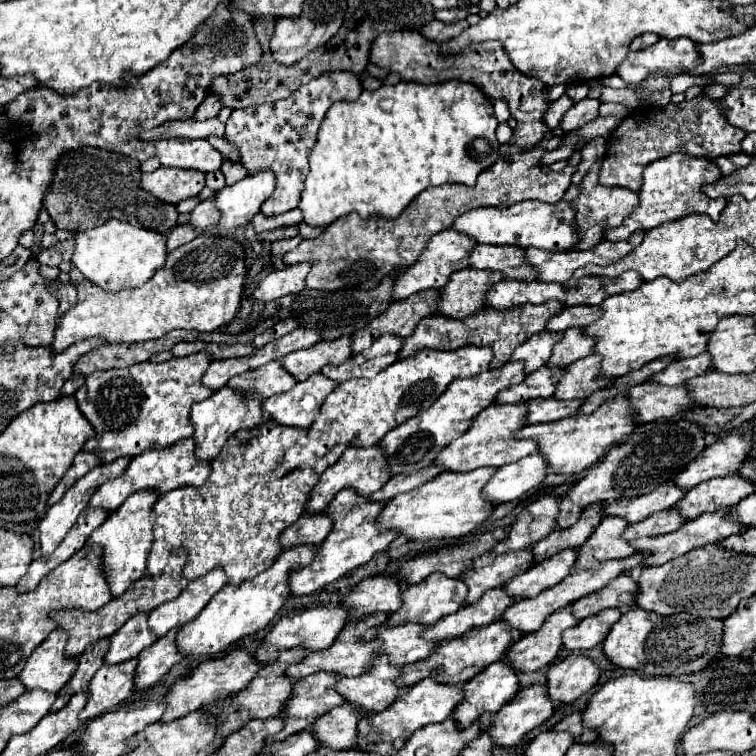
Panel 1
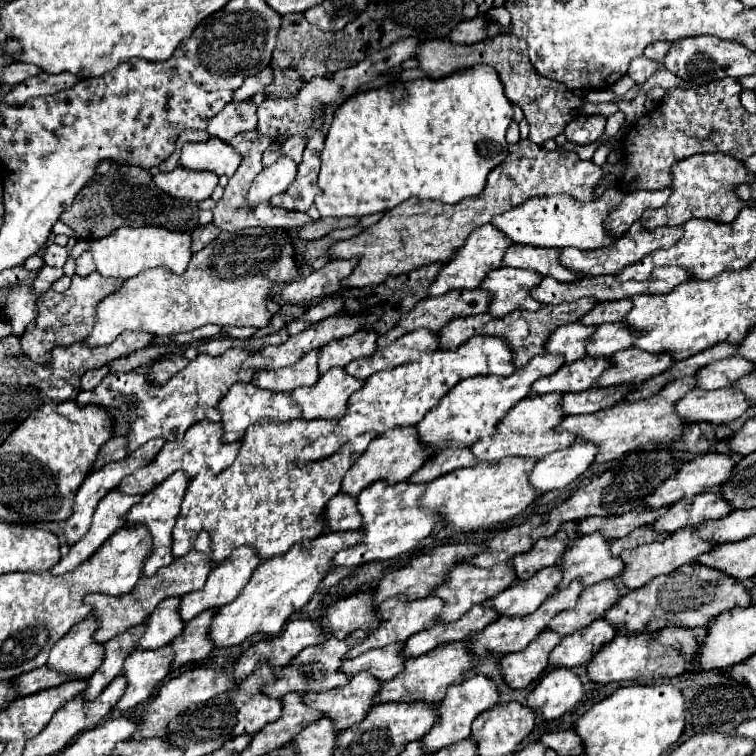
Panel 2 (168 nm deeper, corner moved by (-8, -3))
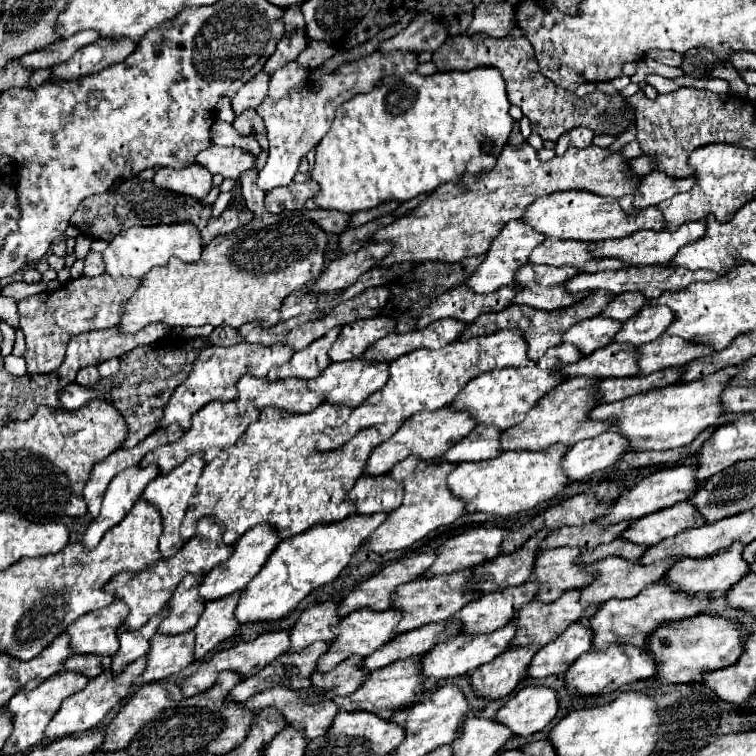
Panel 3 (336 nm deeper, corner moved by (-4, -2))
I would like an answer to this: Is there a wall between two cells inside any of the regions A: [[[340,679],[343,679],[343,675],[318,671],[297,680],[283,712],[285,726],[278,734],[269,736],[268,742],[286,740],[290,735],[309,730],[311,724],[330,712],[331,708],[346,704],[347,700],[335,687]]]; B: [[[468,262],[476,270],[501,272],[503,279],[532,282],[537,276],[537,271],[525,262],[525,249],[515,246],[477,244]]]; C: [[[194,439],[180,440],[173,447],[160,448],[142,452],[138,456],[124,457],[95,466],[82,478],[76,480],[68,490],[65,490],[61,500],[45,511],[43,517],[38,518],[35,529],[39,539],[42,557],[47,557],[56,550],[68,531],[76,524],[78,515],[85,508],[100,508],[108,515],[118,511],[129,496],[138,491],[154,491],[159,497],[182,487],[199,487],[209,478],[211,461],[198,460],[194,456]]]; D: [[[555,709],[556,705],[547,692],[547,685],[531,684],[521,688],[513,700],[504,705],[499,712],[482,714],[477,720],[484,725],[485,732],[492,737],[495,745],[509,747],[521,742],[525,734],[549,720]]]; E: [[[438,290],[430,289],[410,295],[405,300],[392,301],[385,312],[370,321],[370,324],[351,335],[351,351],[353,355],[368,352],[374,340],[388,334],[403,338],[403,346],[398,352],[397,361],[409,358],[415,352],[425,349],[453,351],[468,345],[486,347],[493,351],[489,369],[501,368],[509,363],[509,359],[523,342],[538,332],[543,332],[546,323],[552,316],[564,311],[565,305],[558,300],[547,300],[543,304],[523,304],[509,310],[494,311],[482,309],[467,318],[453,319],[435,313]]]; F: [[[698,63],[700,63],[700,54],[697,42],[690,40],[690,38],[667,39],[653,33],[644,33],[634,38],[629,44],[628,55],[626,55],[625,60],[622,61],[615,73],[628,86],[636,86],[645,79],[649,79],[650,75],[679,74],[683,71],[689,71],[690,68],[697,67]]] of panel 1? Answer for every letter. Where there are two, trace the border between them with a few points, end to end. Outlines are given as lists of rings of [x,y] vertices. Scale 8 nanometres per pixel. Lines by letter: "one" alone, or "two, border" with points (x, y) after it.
A: one
B: one
C: two, border (131, 457), (127, 466), (119, 475), (104, 481), (93, 492), (86, 504), (87, 506)
D: one
E: two, border (435, 314), (424, 317), (415, 326), (411, 334), (403, 339)
F: two, border (659, 37), (649, 46), (629, 51)

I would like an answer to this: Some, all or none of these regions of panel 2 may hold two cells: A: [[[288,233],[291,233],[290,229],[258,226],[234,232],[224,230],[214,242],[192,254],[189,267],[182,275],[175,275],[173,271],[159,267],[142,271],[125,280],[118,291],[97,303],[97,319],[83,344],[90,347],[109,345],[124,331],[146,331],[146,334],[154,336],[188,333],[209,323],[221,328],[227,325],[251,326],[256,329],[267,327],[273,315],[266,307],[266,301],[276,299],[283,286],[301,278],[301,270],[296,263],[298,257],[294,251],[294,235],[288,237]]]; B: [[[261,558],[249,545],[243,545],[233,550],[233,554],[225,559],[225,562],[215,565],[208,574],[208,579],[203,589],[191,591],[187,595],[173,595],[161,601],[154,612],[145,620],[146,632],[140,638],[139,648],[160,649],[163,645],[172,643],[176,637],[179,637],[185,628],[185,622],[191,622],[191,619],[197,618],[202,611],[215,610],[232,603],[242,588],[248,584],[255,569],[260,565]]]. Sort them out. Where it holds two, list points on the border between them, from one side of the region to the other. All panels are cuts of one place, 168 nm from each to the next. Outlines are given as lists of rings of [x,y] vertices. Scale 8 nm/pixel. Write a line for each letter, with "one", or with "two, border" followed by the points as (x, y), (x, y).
A: one
B: two, border (182, 596), (178, 604), (178, 613), (184, 622)

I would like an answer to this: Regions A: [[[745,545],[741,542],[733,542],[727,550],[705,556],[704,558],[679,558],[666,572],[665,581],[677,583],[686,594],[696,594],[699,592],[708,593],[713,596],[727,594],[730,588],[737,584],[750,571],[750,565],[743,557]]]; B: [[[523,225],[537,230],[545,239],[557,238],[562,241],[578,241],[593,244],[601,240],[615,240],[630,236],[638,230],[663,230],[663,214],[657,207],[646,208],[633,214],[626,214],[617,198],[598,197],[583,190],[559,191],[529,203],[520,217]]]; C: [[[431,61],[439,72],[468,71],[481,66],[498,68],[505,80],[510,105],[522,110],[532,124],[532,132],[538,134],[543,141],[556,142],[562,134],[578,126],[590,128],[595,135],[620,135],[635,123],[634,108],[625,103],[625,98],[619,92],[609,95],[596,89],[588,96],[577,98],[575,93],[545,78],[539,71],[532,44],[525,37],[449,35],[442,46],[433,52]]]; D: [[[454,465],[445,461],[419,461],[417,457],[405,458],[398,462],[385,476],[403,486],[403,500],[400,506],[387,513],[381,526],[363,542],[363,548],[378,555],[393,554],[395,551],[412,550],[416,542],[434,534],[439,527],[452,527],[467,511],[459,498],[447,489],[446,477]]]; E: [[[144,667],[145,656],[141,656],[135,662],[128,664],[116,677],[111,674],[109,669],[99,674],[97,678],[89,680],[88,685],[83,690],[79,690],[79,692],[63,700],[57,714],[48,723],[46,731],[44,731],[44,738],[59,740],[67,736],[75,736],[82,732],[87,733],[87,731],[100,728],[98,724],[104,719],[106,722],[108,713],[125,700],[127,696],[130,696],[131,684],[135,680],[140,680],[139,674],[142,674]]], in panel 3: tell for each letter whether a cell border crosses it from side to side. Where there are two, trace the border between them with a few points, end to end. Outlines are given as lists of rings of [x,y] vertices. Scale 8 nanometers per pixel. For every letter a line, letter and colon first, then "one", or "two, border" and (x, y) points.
A: one
B: one
C: one
D: one
E: one

